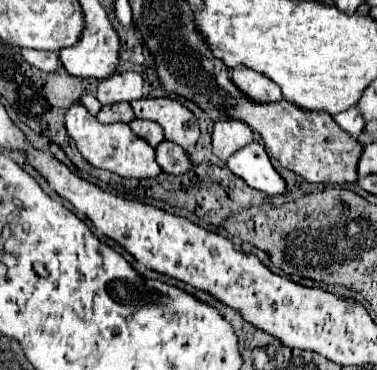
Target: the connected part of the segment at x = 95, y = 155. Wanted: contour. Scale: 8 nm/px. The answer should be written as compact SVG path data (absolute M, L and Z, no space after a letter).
M82 103L72 105L70 111L66 113L66 129L74 139L82 157L98 169L108 169L120 177L136 177L136 179L156 177L162 171L154 159L154 147L142 141L142 137L134 135L126 123L104 125Z

